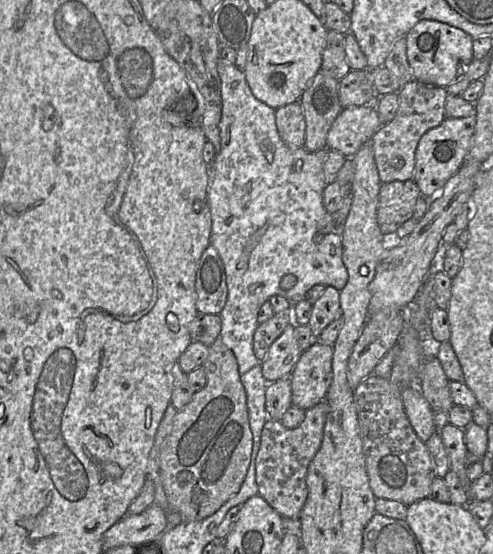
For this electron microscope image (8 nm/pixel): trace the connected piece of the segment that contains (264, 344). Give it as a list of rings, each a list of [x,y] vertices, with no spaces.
[[[284,311],[258,325],[253,337],[253,350],[260,362],[266,357],[271,344],[293,323],[292,311]]]

